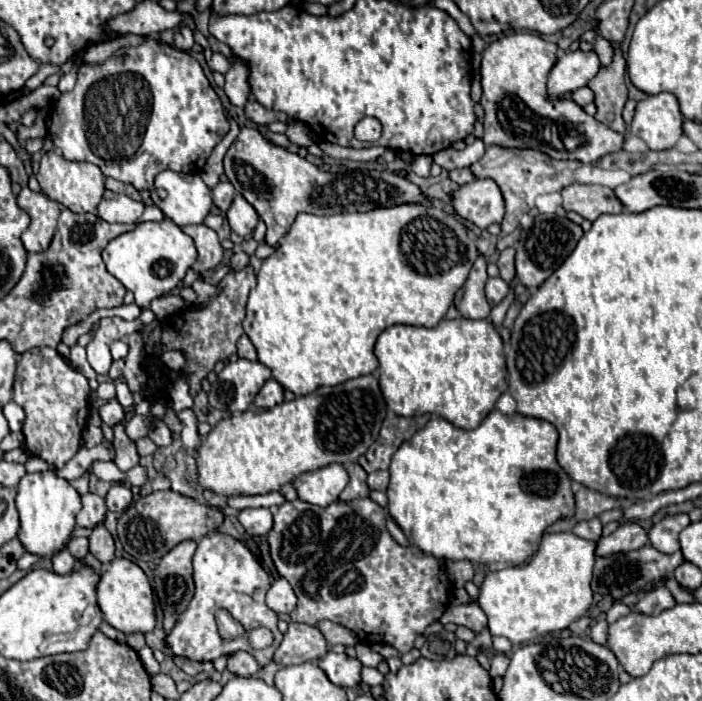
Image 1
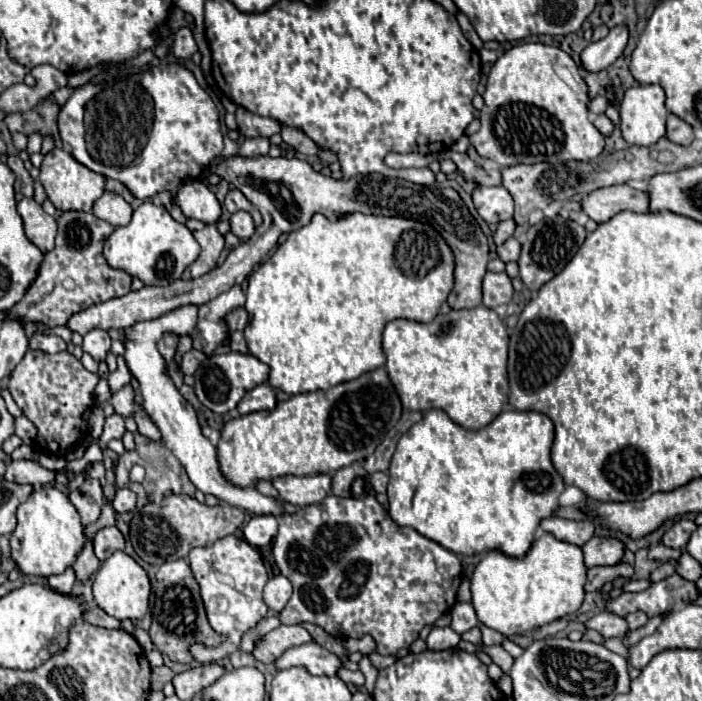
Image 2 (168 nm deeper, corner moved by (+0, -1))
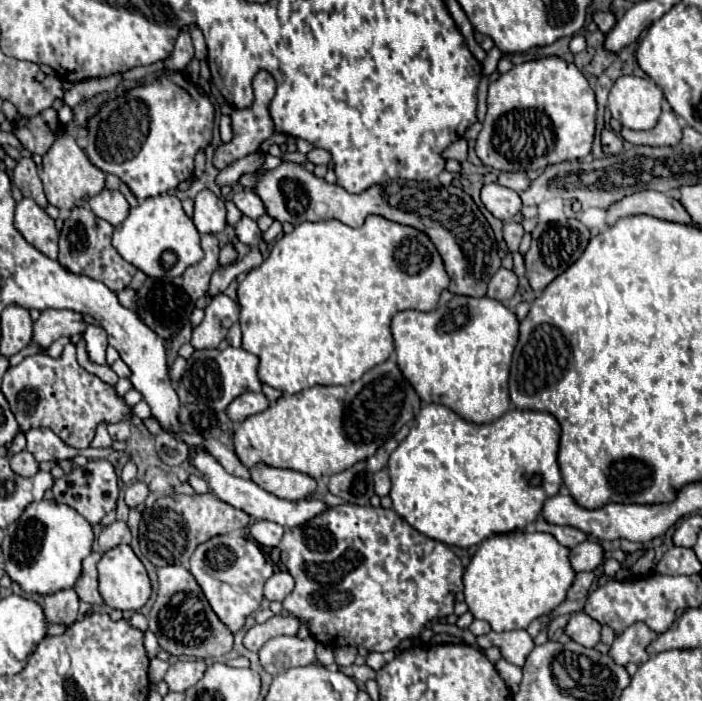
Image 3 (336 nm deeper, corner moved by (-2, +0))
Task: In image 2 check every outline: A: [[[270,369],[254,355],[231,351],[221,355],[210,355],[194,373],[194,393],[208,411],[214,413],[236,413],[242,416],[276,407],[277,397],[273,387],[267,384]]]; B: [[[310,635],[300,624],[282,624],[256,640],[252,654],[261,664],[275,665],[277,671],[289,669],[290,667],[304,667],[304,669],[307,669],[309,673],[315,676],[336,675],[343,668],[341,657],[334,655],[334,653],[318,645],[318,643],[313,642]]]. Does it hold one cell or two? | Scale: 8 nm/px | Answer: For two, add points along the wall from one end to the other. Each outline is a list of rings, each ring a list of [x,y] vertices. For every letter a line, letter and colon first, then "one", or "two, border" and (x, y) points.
A: two, border (266, 382), (261, 382), (248, 390), (235, 406), (235, 411)
B: two, border (312, 642), (308, 641), (287, 647), (273, 663)

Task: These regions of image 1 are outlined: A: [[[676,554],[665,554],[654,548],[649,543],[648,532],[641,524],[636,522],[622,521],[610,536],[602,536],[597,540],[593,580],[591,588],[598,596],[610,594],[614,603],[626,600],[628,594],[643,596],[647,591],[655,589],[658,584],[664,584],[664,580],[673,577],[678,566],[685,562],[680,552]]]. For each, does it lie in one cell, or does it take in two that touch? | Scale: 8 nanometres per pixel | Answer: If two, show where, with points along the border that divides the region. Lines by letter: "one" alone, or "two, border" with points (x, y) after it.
A: two, border (648, 543), (636, 549), (617, 551), (597, 557)

